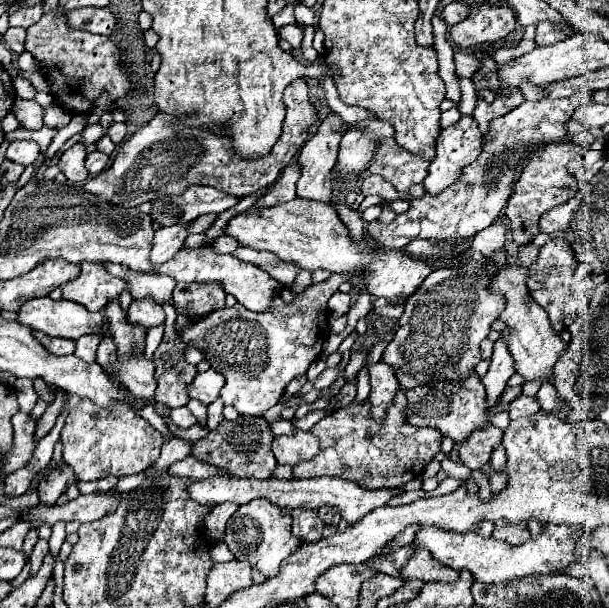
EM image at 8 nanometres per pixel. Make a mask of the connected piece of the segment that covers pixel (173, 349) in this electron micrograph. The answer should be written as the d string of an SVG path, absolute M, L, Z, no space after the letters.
M161 341L161 345L155 351L153 363L155 363L155 377L157 377L157 391L155 401L165 403L169 407L183 407L189 401L189 395L185 393L185 385L193 381L197 375L195 367L183 361L183 343L167 343Z

